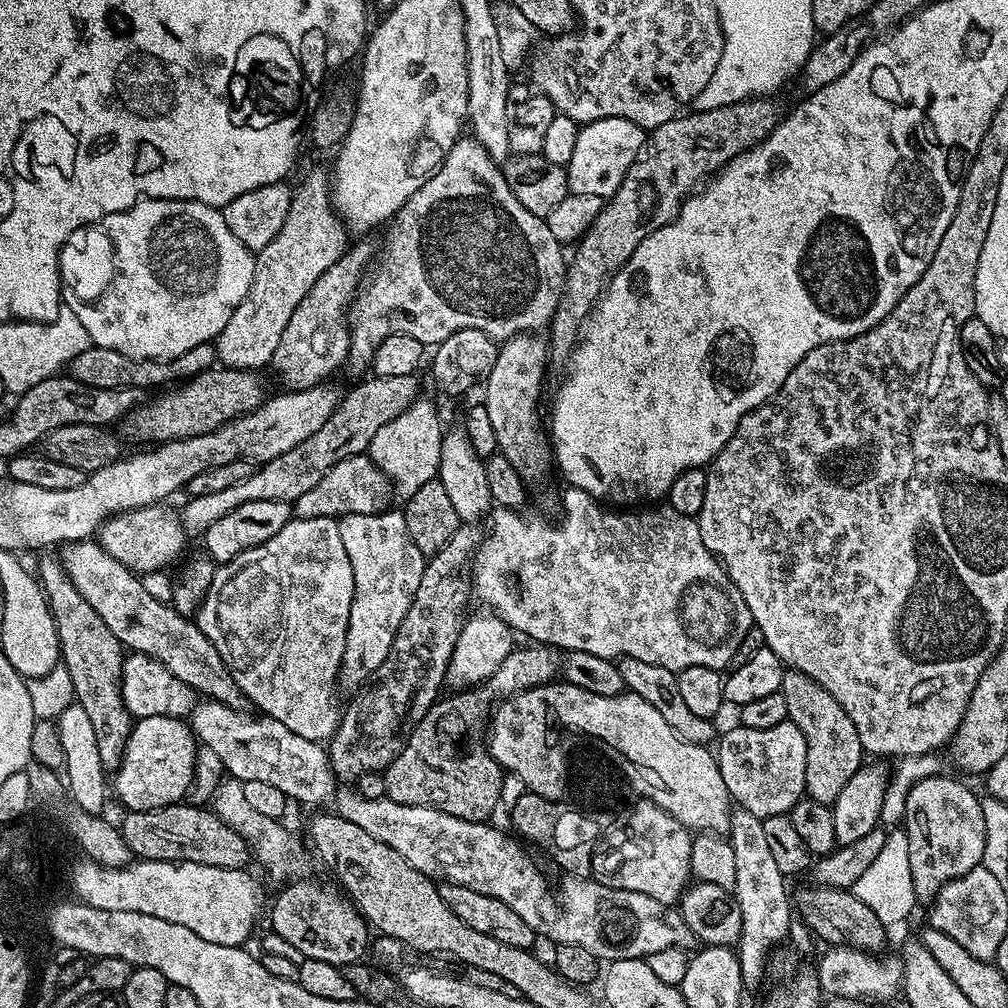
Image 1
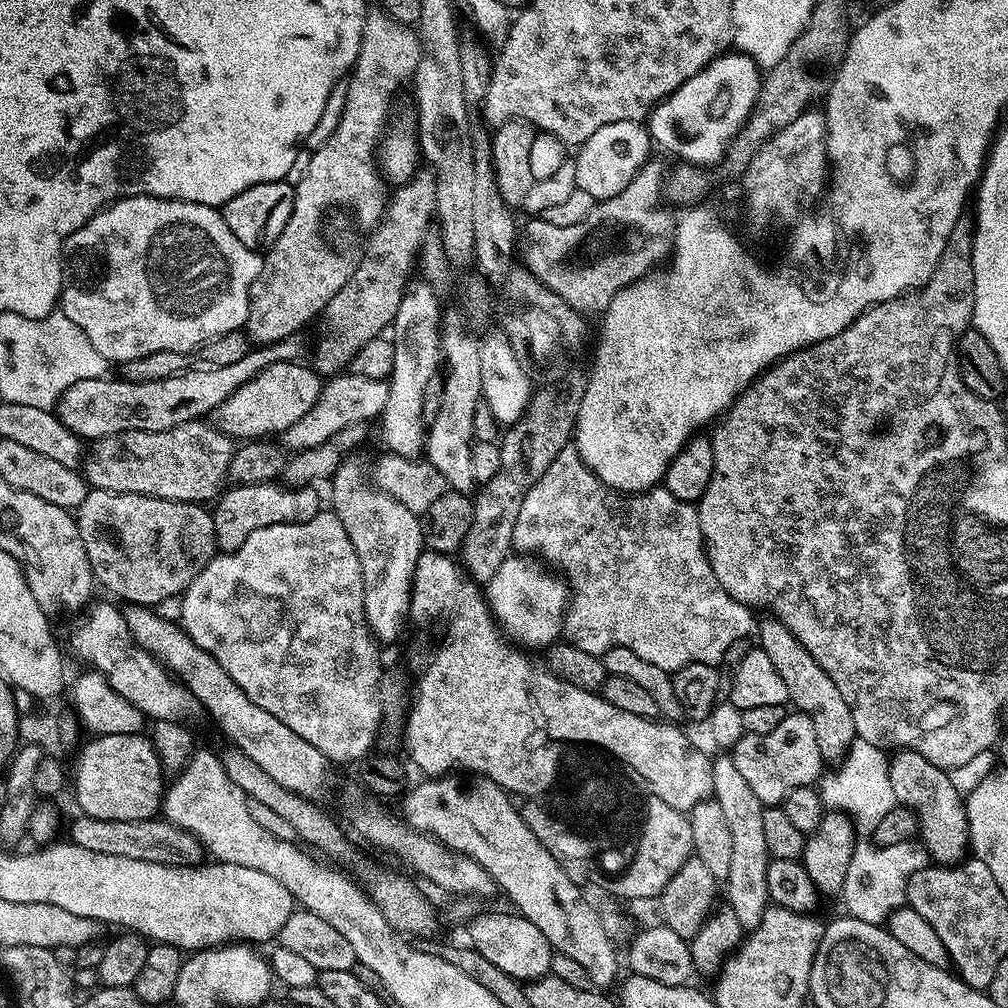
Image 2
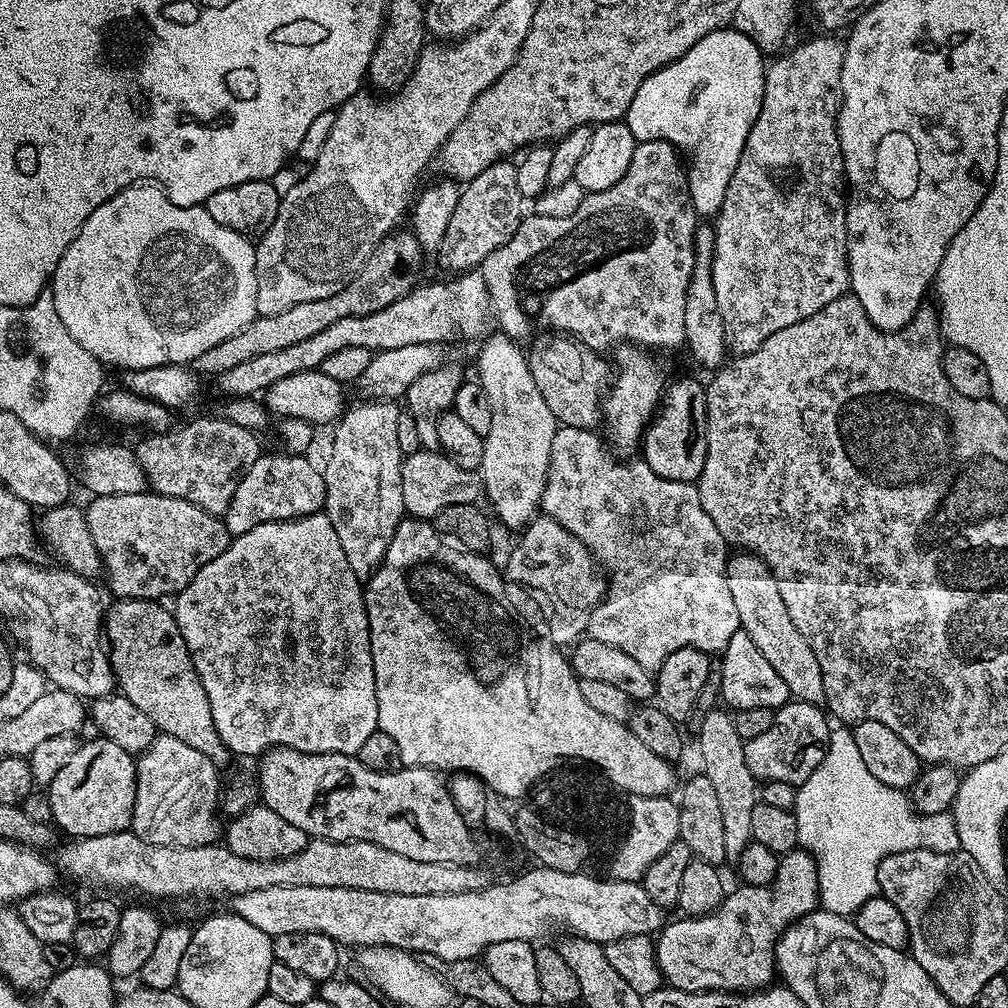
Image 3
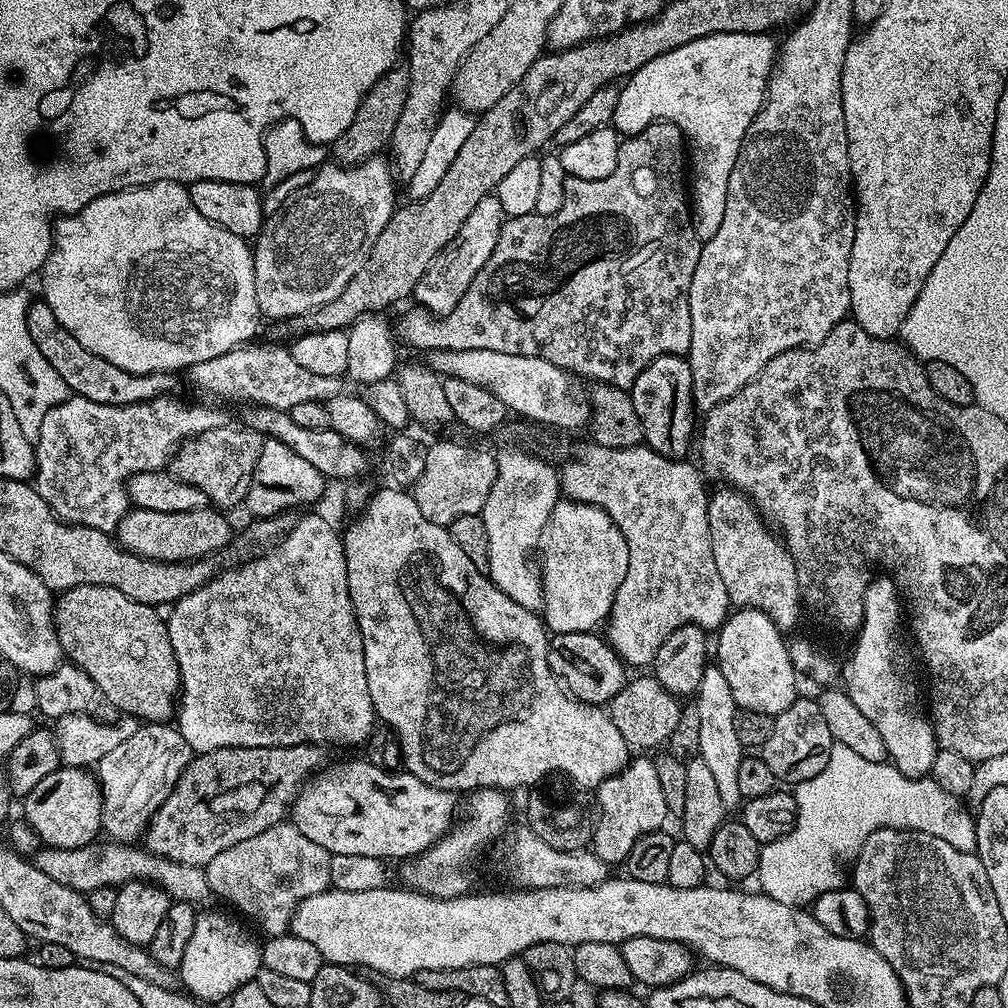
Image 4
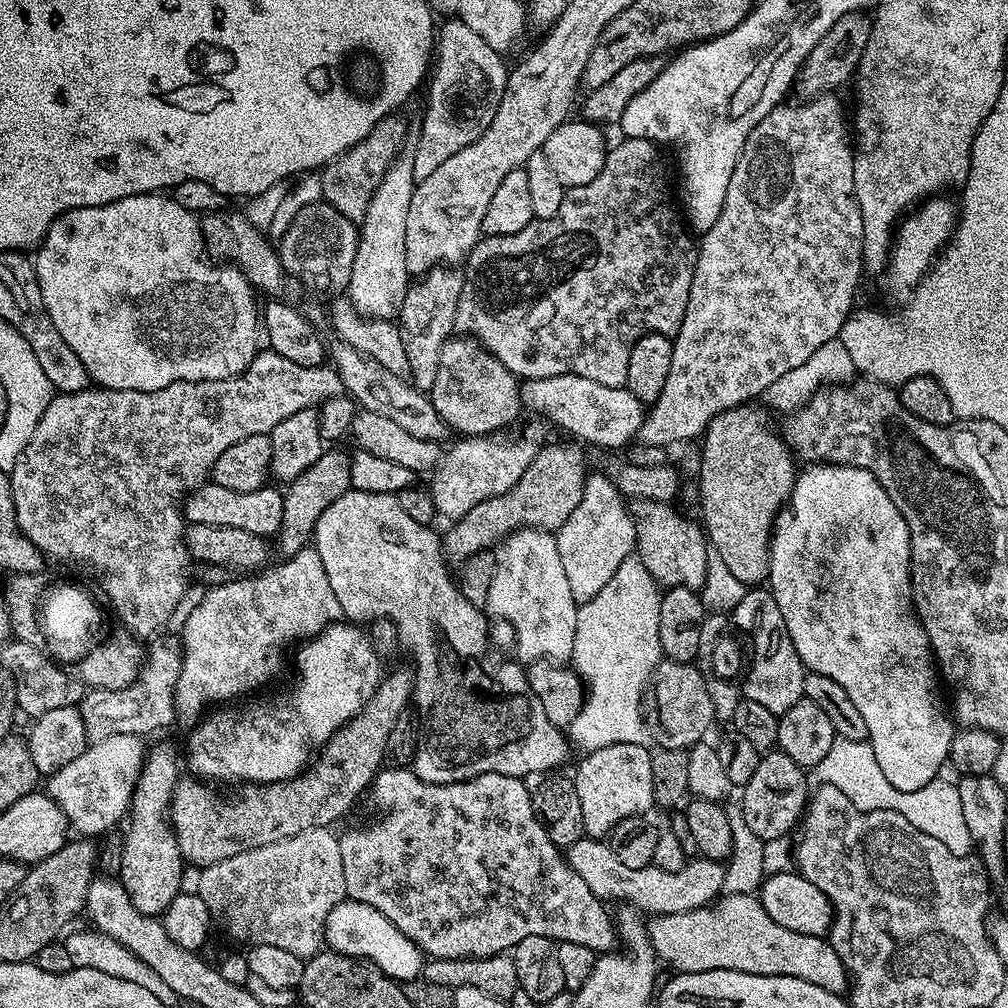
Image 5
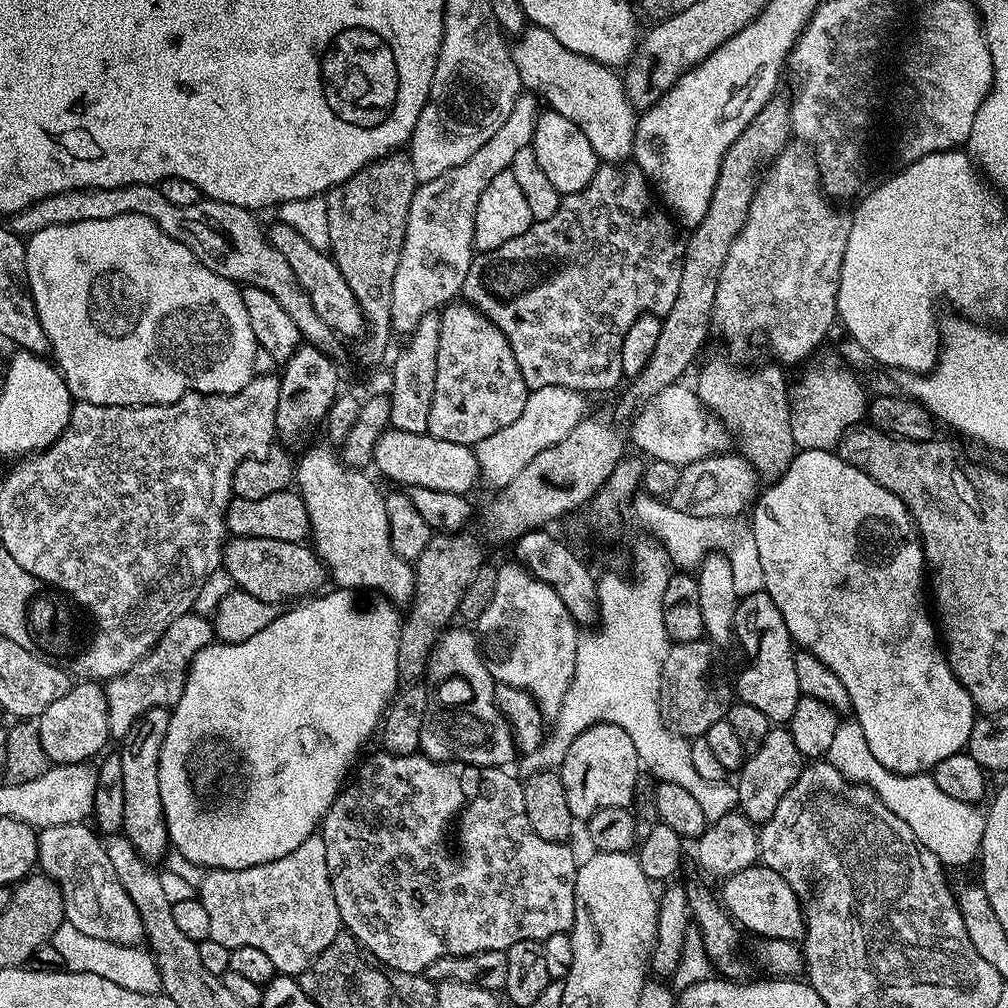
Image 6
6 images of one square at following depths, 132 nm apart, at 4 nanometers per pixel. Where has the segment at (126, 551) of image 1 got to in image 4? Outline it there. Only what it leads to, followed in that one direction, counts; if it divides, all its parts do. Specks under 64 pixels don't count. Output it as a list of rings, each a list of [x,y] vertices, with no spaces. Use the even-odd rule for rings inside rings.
[[[209,506],[202,510],[182,510],[178,514],[166,514],[166,510],[146,510],[133,507],[122,518],[122,522],[116,527],[114,536],[121,548],[127,552],[138,554],[142,558],[150,558],[158,562],[170,562],[171,564],[186,564],[190,560],[201,560],[204,556],[216,556],[219,548],[227,549],[234,539],[234,531],[228,525],[228,520],[223,511]]]

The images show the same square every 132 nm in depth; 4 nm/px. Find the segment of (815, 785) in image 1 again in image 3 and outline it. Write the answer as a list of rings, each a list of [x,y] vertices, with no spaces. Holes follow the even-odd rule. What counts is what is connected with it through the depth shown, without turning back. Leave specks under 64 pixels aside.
[[[740,550],[729,555],[726,574],[726,586],[730,586],[742,631],[750,634],[754,646],[762,650],[766,662],[770,662],[770,666],[774,666],[774,671],[778,673],[778,678],[786,682],[789,697],[807,704],[823,705],[822,666],[818,666],[818,658],[814,658],[810,642],[802,638],[798,626],[794,626],[794,621],[790,619],[790,610],[786,610],[786,602],[782,602],[780,581],[772,575],[768,564],[751,552]]]

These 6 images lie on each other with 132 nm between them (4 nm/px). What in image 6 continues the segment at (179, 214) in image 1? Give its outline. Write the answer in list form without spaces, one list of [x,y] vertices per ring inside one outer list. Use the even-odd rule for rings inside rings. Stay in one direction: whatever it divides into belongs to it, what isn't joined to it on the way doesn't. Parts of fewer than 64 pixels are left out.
[[[122,214],[118,218],[102,218],[101,220],[90,220],[88,222],[74,222],[66,226],[46,226],[46,230],[38,230],[33,236],[27,237],[26,247],[24,249],[24,261],[26,262],[26,274],[28,275],[28,290],[32,293],[32,301],[38,310],[40,324],[44,327],[48,335],[51,355],[56,355],[54,362],[60,370],[60,375],[64,377],[73,401],[83,402],[85,404],[113,404],[114,406],[126,406],[130,404],[135,406],[137,404],[169,404],[178,398],[182,398],[188,392],[203,392],[214,396],[229,396],[246,387],[257,371],[256,356],[258,357],[258,345],[254,338],[254,330],[250,330],[250,314],[246,314],[246,306],[242,302],[241,289],[233,281],[222,278],[218,274],[211,272],[206,266],[202,266],[200,259],[189,248],[182,246],[182,242],[178,242],[174,238],[167,236],[149,216],[143,216],[142,214]]]

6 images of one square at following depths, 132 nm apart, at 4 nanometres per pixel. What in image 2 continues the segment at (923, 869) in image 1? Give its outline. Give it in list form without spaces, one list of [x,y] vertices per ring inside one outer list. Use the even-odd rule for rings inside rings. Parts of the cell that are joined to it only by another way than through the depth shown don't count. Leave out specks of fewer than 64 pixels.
[[[900,750],[888,761],[890,786],[896,795],[897,805],[914,810],[920,823],[919,839],[923,841],[928,850],[928,855],[937,865],[956,866],[969,855],[969,827],[965,812],[965,797],[954,788],[949,773],[943,768],[934,766],[934,762],[926,762],[922,754]]]

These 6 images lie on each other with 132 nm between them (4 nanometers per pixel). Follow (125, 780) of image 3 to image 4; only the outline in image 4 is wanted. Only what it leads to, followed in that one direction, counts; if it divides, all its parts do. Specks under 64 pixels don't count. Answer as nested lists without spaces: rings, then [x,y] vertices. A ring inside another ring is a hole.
[[[61,766],[54,774],[46,774],[46,778],[42,778],[42,782],[38,782],[38,786],[34,786],[34,790],[30,790],[27,796],[23,797],[22,804],[24,804],[23,819],[45,845],[53,848],[87,848],[97,839],[96,835],[101,835],[104,823],[104,799],[100,793],[99,779],[87,768]]]

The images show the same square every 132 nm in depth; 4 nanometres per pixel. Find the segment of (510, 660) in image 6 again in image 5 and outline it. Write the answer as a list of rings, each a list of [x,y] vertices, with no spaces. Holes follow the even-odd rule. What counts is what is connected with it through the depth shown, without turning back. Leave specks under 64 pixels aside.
[[[521,528],[508,533],[495,545],[496,565],[490,570],[487,611],[501,616],[516,631],[516,652],[524,662],[564,662],[572,655],[578,602],[570,594],[566,572],[562,570],[562,558],[558,558],[558,546],[553,533],[535,528]]]

